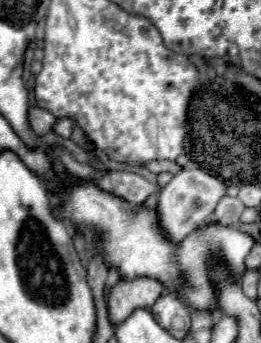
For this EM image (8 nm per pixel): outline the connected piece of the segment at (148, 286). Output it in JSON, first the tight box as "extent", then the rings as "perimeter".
{"extent":[108,277,164,323],"perimeter":[[[152,277],[120,279],[108,297],[108,313],[112,323],[124,321],[136,307],[150,309],[152,303],[164,293],[164,285]]]}

